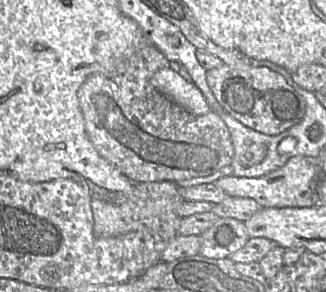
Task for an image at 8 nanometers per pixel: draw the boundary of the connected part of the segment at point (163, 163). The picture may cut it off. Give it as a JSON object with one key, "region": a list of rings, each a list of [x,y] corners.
{"region":[[[143,45],[118,66],[115,75],[93,73],[78,90],[86,133],[101,157],[134,182],[174,182],[214,174],[231,165],[234,147],[229,129],[215,112],[194,115],[151,85],[152,76],[169,65],[154,45]]]}

